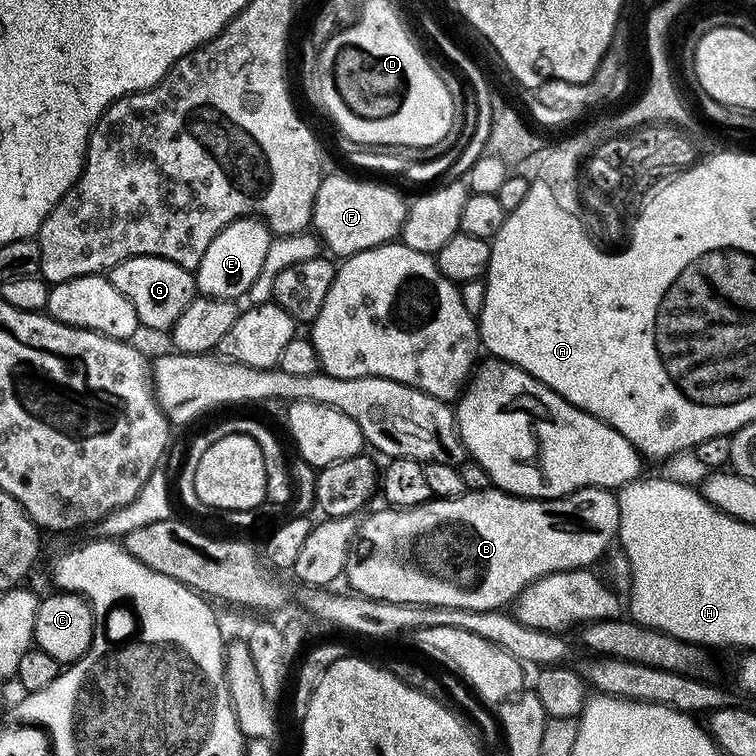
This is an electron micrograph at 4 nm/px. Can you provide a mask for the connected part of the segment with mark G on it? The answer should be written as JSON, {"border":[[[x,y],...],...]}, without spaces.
{"border":[[[139,256],[126,258],[118,262],[118,266],[106,273],[114,290],[122,293],[136,308],[141,325],[146,329],[167,333],[178,322],[178,314],[186,310],[186,306],[197,295],[196,277],[189,269],[178,266],[166,258],[157,256]]]}

